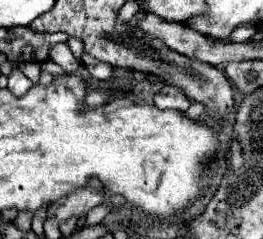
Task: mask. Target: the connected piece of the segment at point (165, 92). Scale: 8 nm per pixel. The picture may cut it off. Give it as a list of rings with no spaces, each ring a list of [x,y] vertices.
[[[169,84],[159,88],[159,92],[155,94],[155,102],[161,108],[177,108],[177,110],[187,110],[191,106],[191,100],[183,94],[183,90]]]

